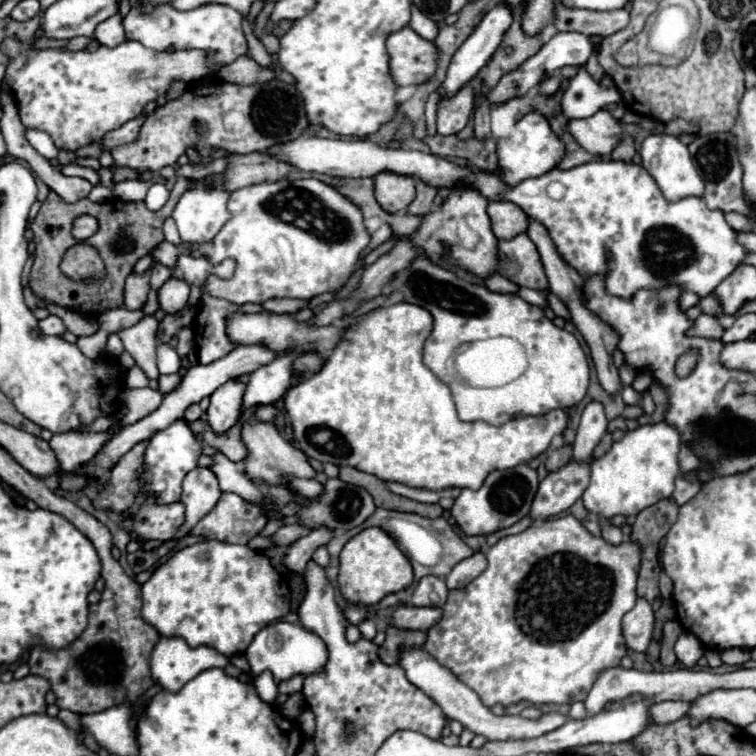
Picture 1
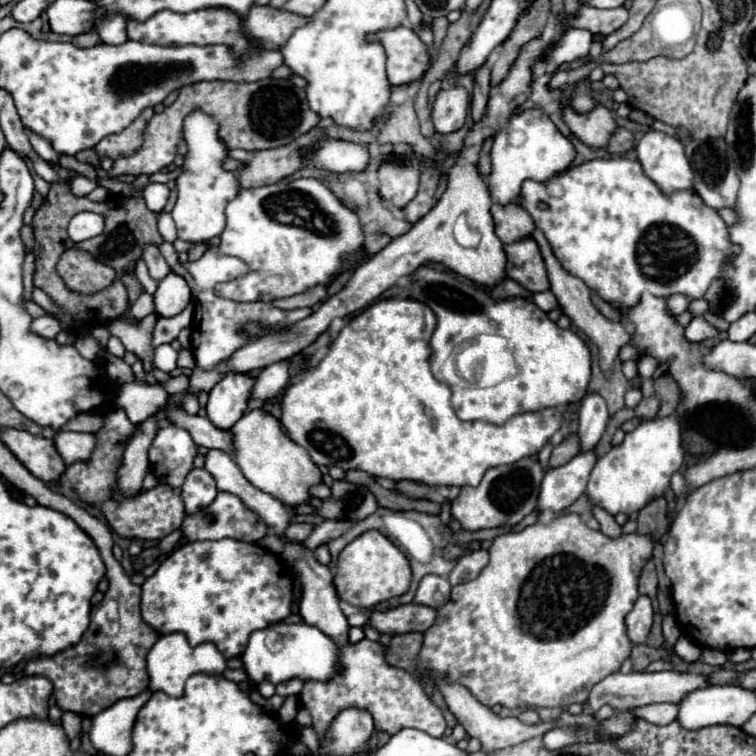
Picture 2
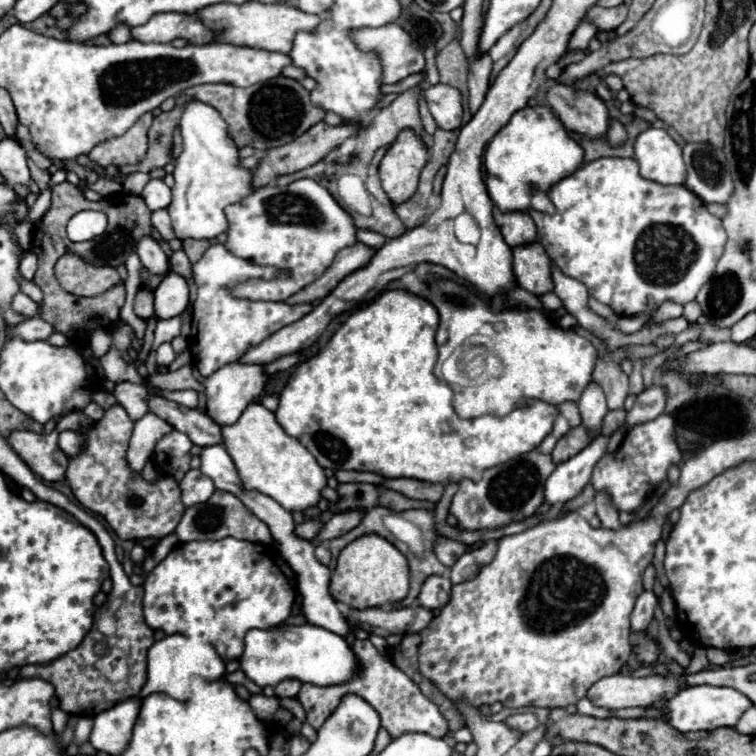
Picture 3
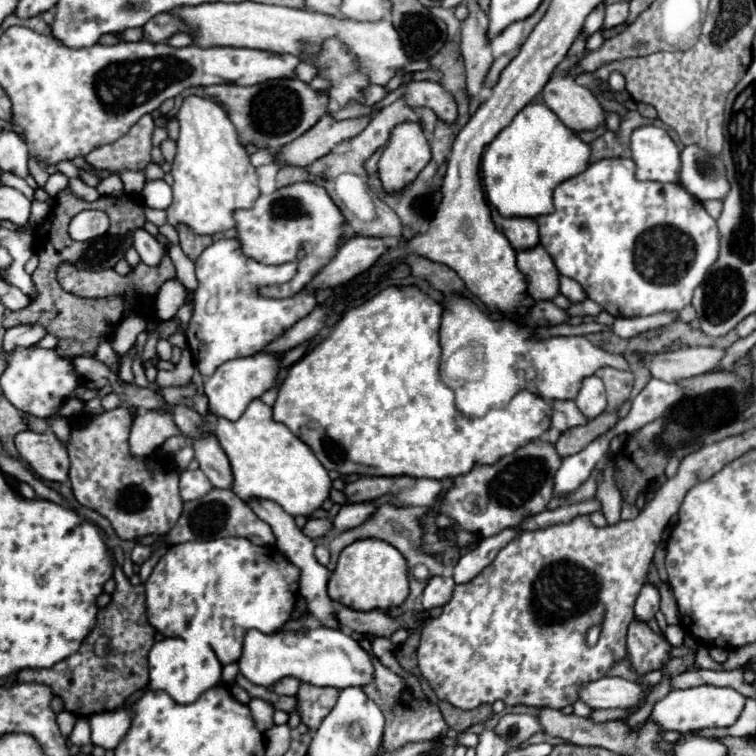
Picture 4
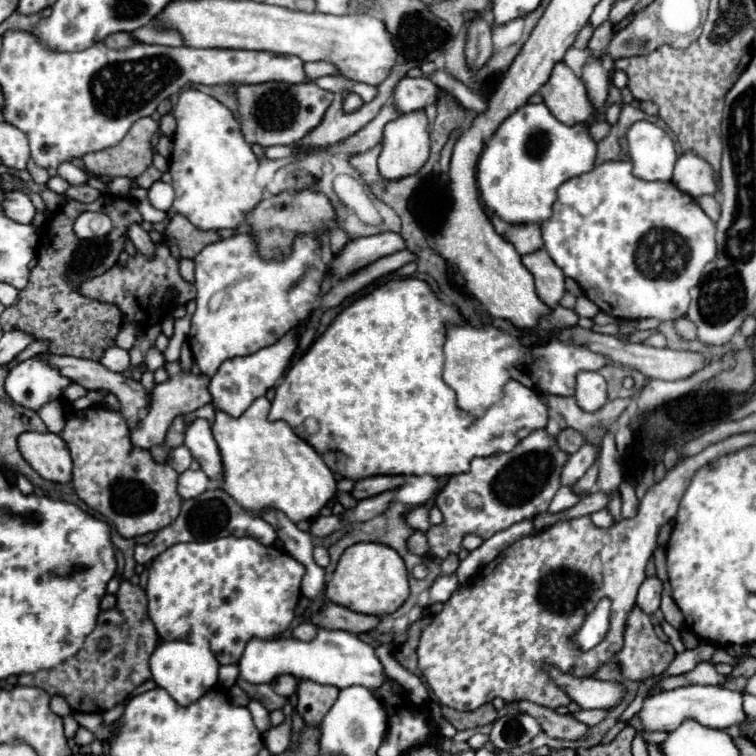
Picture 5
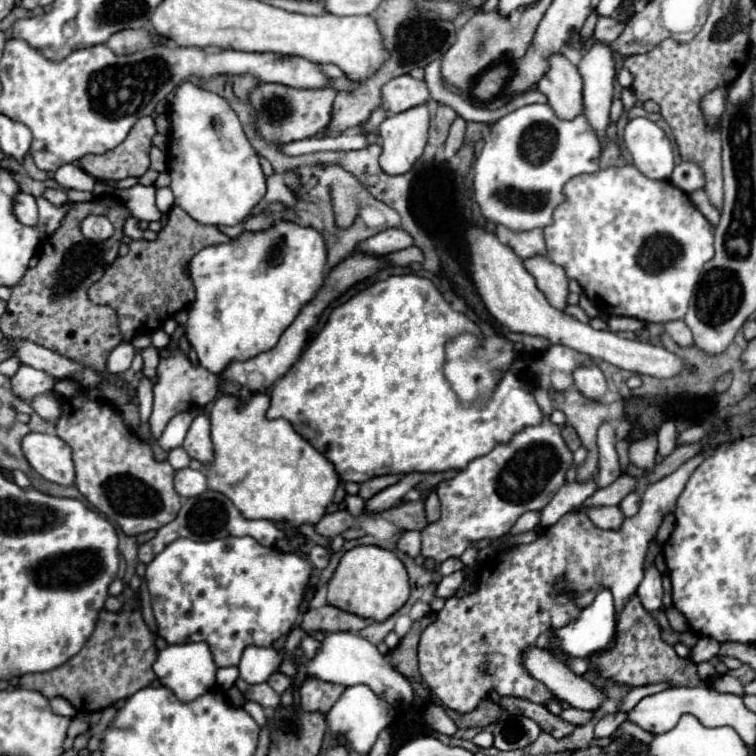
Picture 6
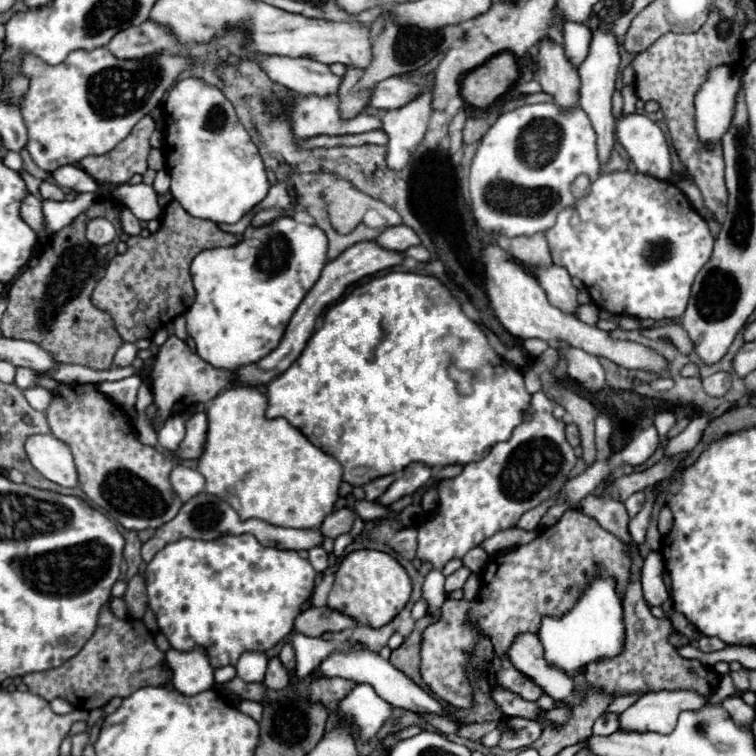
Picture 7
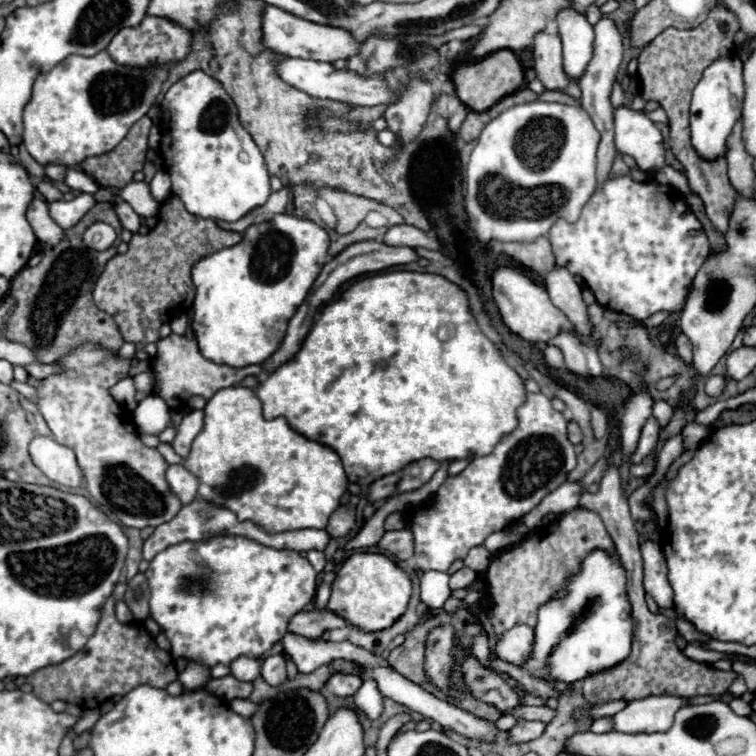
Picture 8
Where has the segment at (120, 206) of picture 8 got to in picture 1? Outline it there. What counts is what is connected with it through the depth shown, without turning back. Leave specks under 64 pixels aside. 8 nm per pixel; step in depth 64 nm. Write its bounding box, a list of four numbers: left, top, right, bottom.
[150,266,170,290]

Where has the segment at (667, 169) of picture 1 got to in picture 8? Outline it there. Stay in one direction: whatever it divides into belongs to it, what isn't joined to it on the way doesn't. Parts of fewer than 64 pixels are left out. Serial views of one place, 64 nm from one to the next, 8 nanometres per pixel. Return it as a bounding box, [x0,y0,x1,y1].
[614,106,666,174]

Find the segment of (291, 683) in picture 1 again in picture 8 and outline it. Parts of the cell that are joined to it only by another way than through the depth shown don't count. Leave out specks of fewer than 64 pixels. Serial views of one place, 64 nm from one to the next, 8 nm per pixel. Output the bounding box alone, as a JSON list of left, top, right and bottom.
[262,654,286,686]

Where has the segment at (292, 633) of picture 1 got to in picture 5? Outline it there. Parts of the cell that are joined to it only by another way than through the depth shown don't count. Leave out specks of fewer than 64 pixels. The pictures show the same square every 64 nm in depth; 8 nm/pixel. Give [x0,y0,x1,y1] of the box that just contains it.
[238,628,384,688]

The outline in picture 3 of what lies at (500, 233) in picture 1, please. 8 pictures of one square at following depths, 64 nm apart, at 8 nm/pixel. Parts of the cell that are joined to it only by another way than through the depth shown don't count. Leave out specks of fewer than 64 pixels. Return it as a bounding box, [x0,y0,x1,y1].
[494,208,536,246]

